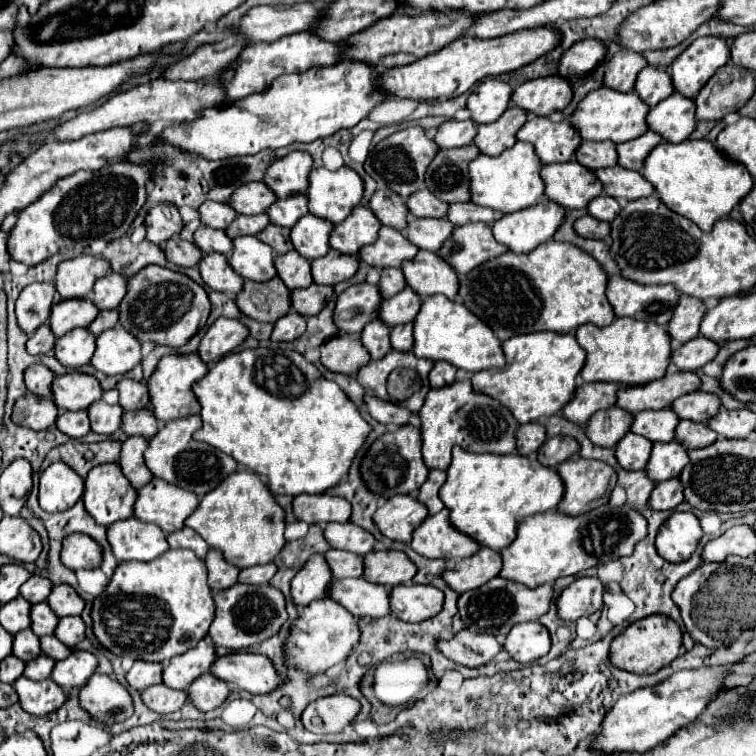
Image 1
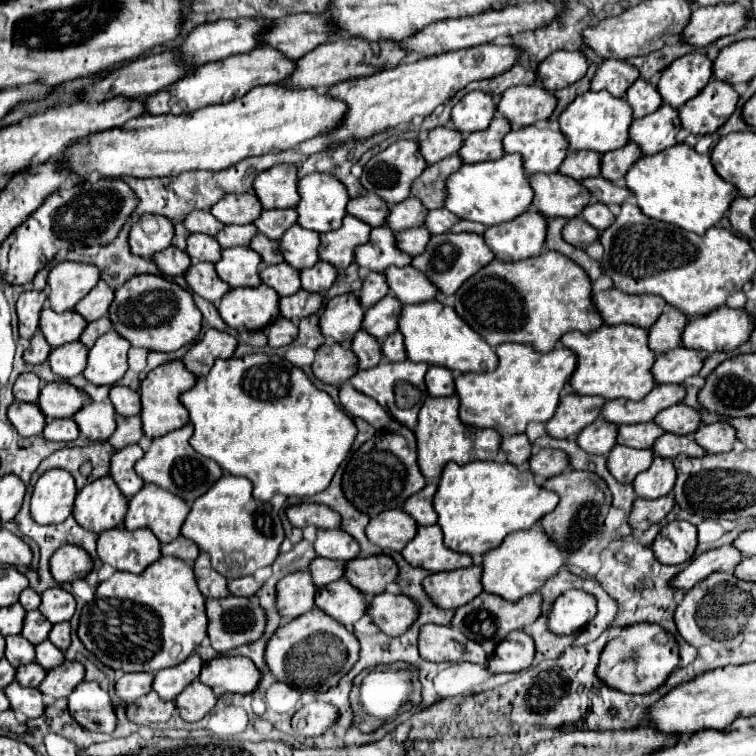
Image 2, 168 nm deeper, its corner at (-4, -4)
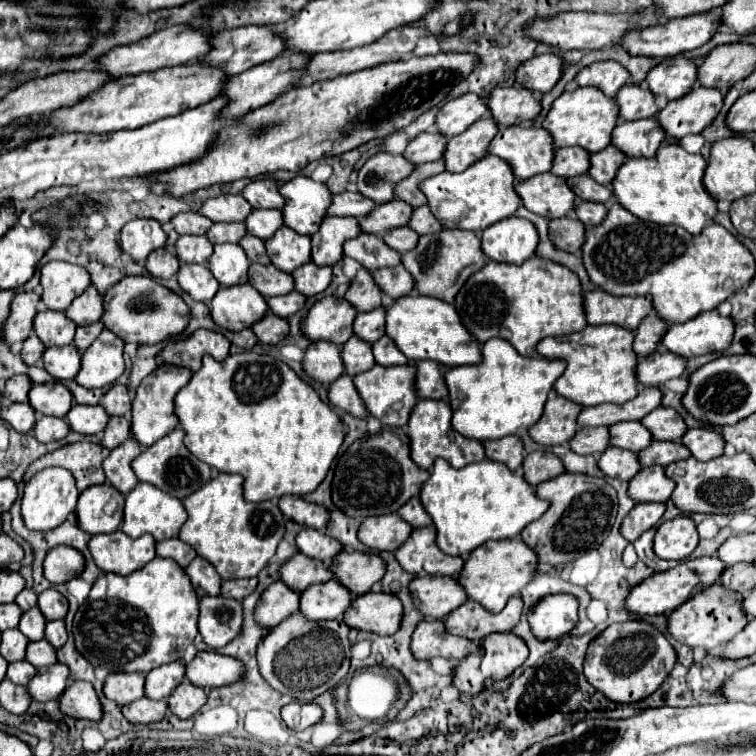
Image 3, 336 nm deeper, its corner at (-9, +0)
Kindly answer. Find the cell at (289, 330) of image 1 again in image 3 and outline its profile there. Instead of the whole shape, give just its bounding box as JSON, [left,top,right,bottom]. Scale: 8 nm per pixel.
[253,314,289,344]

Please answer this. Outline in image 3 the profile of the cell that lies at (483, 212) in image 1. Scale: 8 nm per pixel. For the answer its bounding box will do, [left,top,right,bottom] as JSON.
[409,206,443,234]

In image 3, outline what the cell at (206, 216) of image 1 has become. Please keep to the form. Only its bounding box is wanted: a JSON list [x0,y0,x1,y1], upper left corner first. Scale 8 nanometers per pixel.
[171,212,213,234]

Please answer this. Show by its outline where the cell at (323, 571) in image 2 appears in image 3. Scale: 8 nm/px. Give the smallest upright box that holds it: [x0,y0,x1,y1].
[281,552,335,592]

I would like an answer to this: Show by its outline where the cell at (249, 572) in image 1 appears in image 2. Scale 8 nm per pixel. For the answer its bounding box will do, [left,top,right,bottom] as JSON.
[228,576,260,596]

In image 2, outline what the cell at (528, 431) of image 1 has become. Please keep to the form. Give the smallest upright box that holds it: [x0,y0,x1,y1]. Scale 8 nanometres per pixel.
[500,434,532,466]

